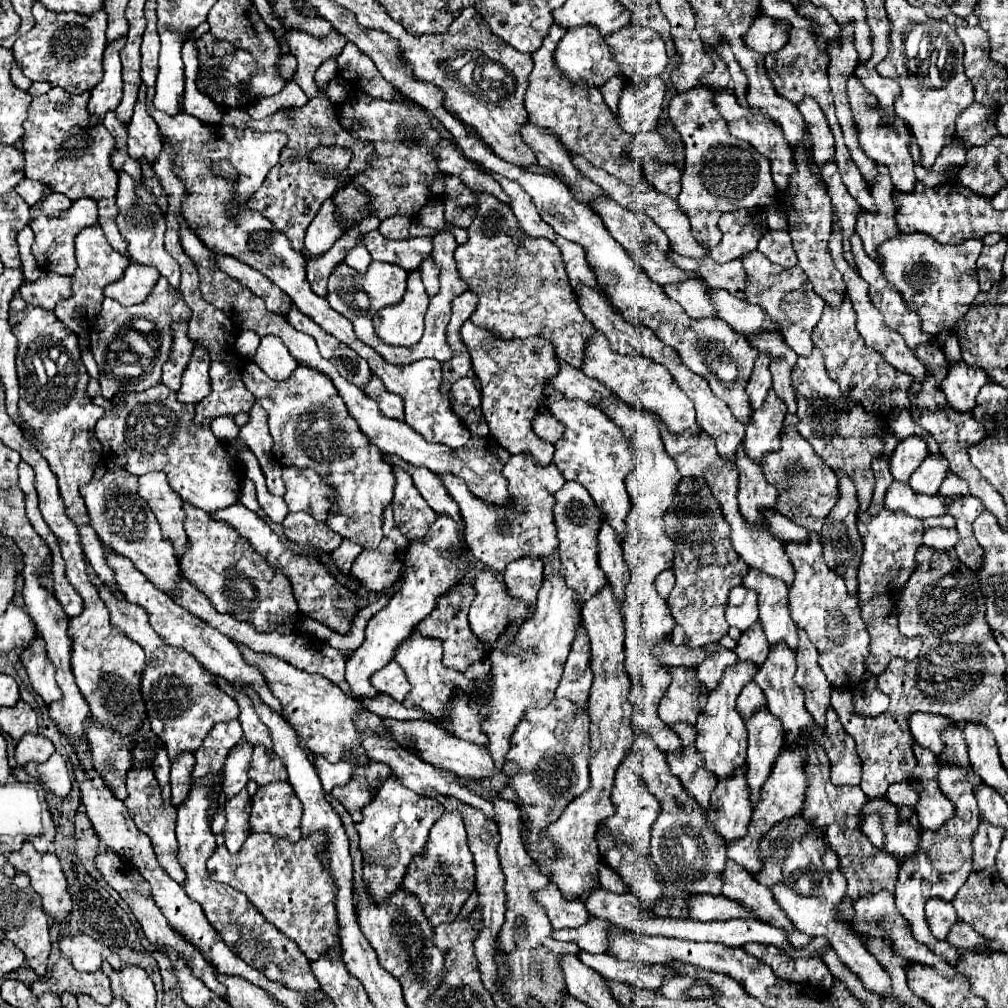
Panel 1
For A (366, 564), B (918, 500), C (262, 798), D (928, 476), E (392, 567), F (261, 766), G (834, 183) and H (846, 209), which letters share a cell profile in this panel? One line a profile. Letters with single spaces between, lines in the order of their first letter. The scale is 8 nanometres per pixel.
A E
B
C
D
F
G H

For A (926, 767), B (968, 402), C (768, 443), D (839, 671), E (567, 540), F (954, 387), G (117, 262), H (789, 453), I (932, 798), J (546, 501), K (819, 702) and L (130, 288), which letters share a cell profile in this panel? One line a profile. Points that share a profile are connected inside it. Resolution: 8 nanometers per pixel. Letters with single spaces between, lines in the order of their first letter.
A I
B F
C
D
E
G
H
J
K
L

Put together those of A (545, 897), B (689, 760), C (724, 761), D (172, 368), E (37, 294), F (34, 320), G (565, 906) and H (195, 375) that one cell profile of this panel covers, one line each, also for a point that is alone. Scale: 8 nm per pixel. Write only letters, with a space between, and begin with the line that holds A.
A G
B
C
D
E
F
H

